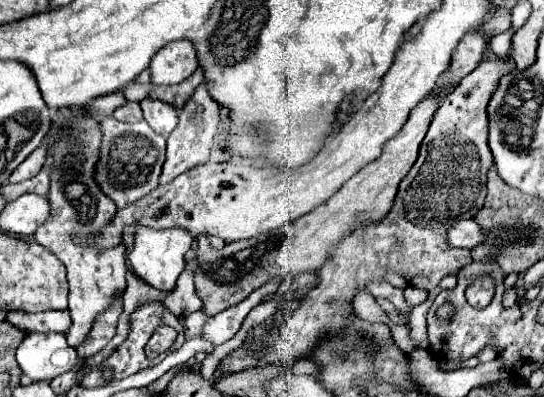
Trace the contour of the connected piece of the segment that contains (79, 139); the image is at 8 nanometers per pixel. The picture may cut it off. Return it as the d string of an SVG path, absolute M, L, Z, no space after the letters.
M64 108L64 122L60 122L56 128L52 128L46 134L48 152L50 152L50 192L48 200L52 206L52 218L46 222L46 226L38 228L34 232L34 240L48 248L68 272L68 284L70 284L70 316L72 326L66 338L70 340L70 346L76 348L86 336L94 322L94 316L102 312L108 306L110 296L116 290L126 288L126 256L124 246L118 244L114 248L92 248L92 246L80 246L70 238L72 234L96 234L108 228L108 224L114 220L114 214L118 212L114 200L110 200L102 188L96 184L96 164L98 164L98 152L102 144L102 130L96 116L88 114L86 108Z

